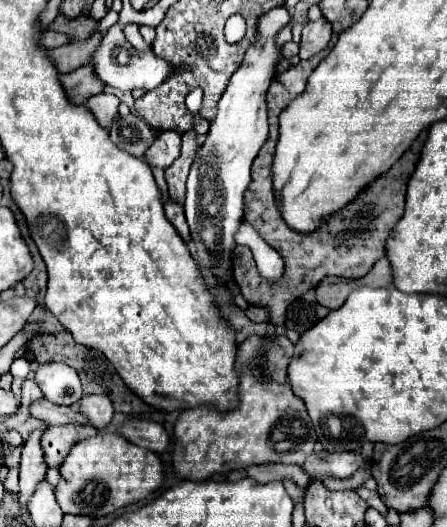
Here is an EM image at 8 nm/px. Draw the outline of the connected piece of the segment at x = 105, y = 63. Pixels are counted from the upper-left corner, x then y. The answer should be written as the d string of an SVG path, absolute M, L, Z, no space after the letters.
M113 25L109 27L109 31L103 35L103 41L99 45L99 49L95 51L95 57L91 57L91 65L95 69L95 75L99 75L99 81L103 81L109 87L121 89L121 91L131 91L135 87L149 91L155 89L157 85L161 85L169 75L173 75L173 69L167 61L163 61L161 57L155 57L155 53L147 51L141 53L137 51L121 33L121 27Z

